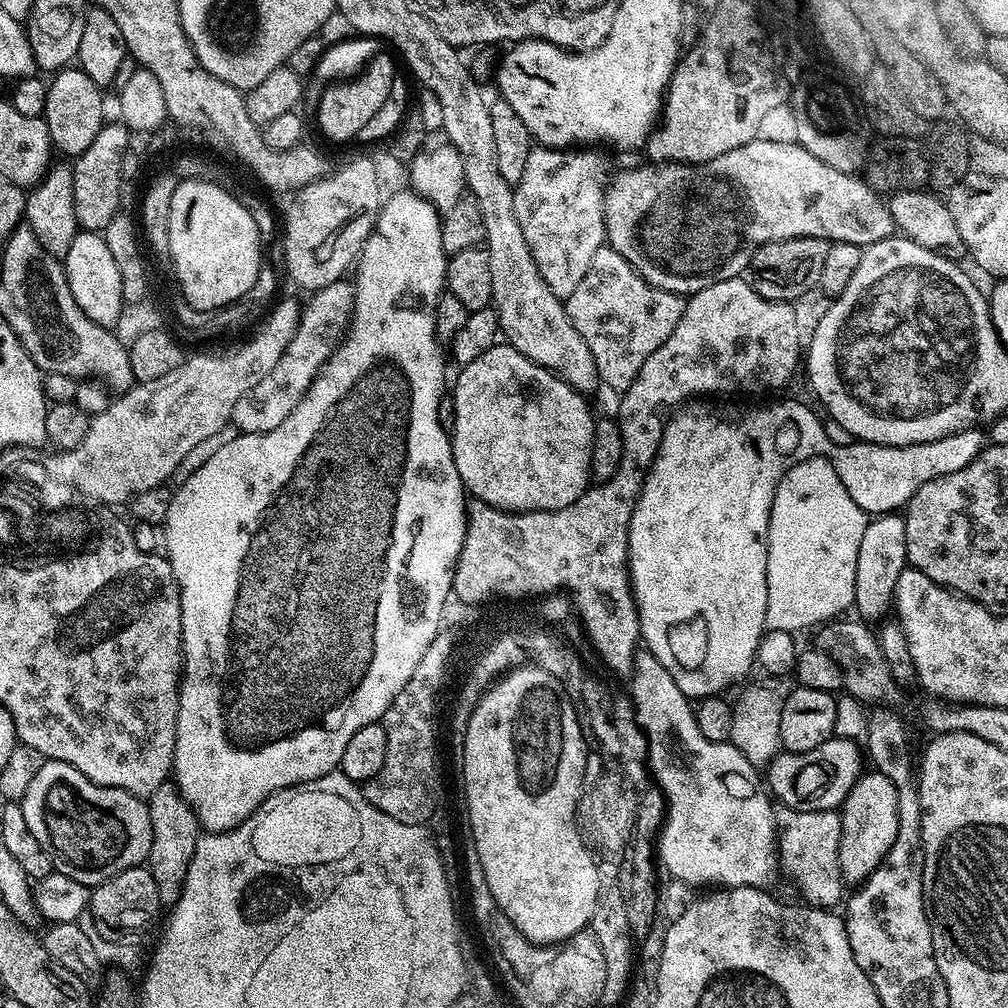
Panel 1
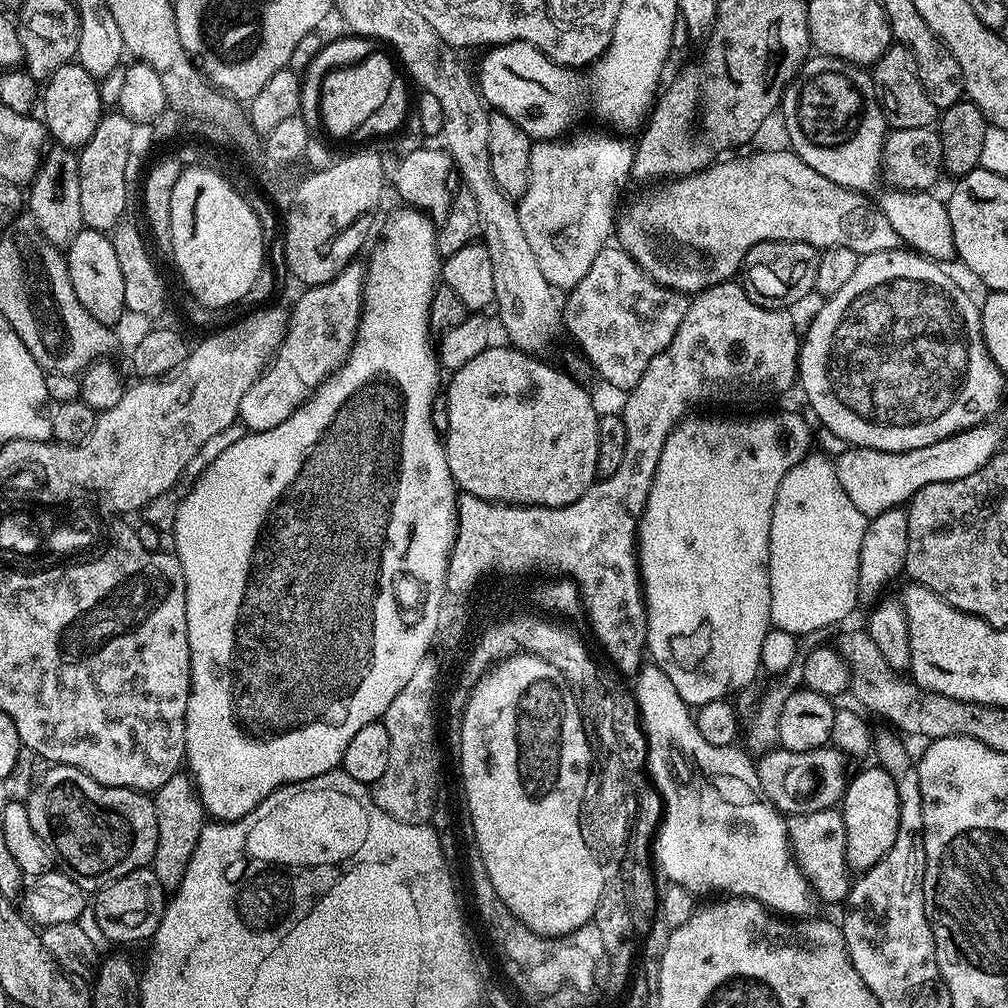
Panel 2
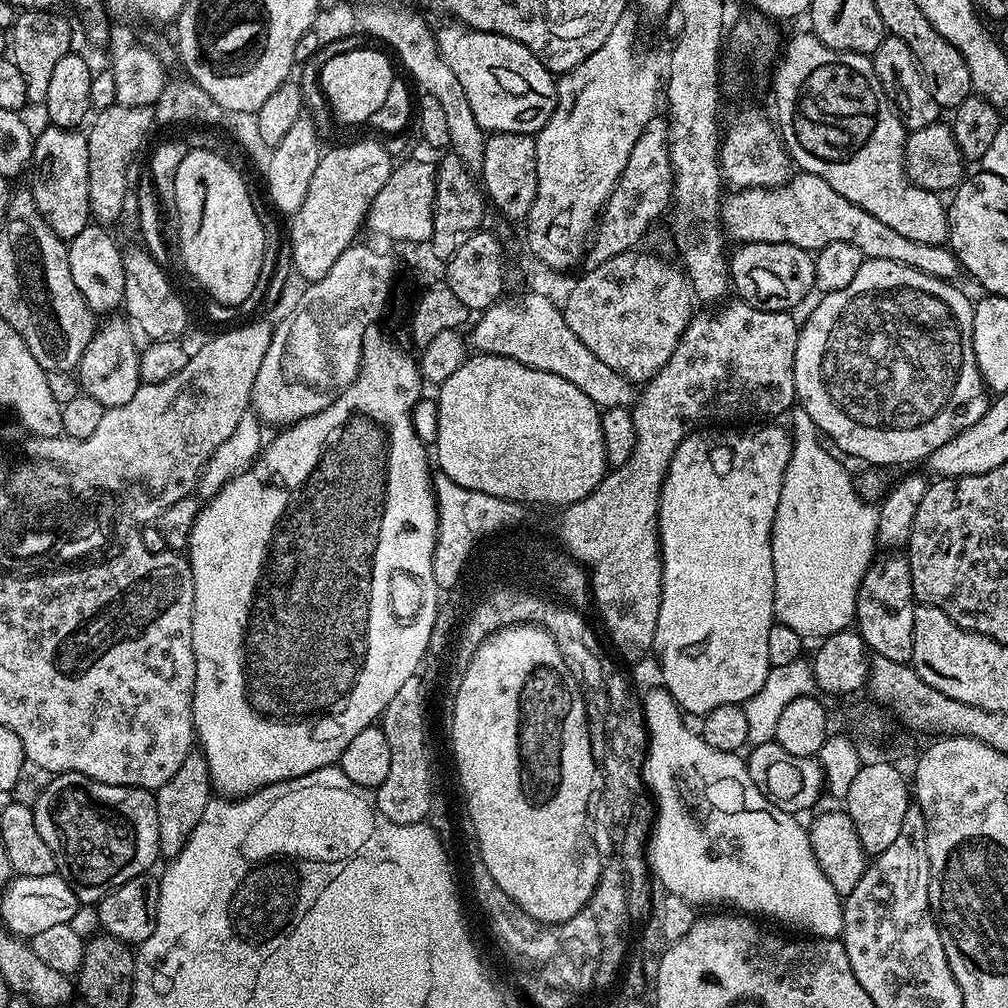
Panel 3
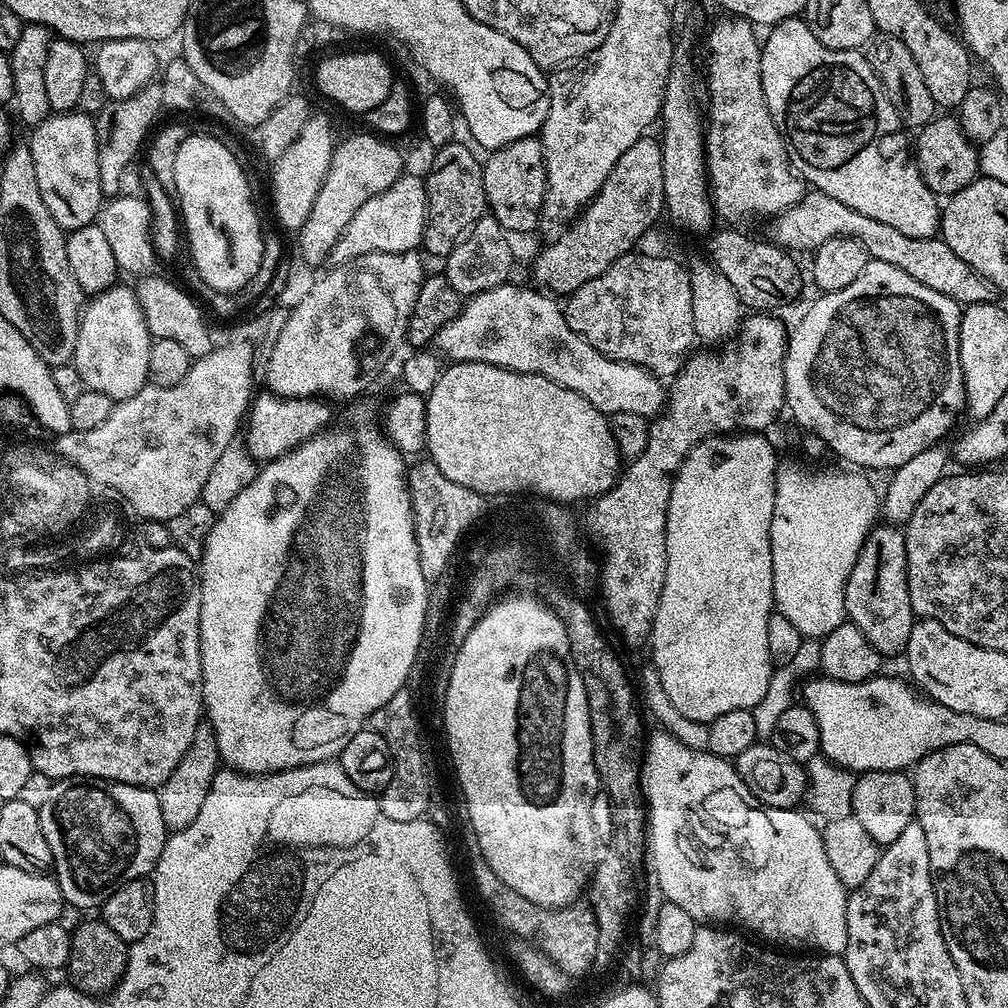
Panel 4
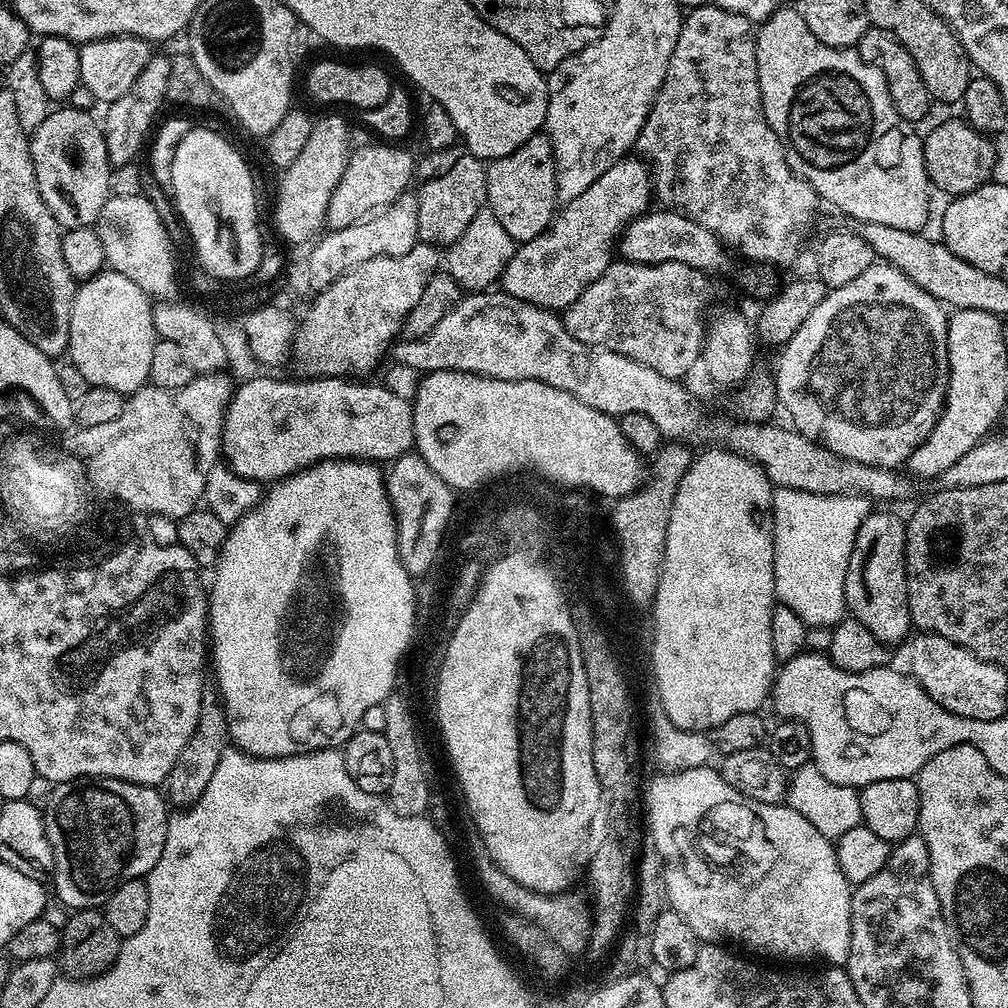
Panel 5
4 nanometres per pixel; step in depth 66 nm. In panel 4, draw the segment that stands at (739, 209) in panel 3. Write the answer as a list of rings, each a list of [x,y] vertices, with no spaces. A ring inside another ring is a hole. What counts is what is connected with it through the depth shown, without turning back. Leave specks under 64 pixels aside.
[[[815,190],[805,191],[804,197],[793,208],[779,213],[769,226],[767,235],[771,243],[779,248],[791,250],[793,253],[811,253],[822,242],[830,238],[845,236],[862,242],[862,246],[873,260],[890,262],[898,270],[906,270],[910,278],[922,282],[922,286],[930,286],[930,290],[938,290],[938,294],[946,294],[946,298],[954,298],[957,304],[987,304],[993,299],[992,283],[982,278],[942,238],[910,238],[910,234],[901,234],[894,226],[886,226],[886,222],[874,222],[874,218],[866,218],[866,214],[858,214],[858,210],[850,210],[838,198],[830,198],[830,194]]]

